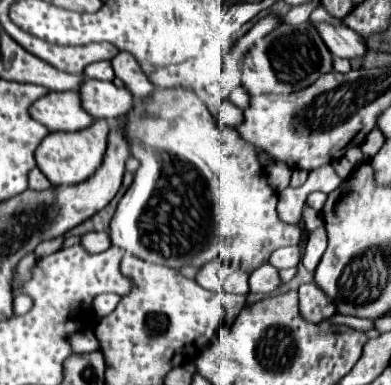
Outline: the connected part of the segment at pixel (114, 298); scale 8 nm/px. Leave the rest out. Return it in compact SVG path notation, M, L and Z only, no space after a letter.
M104 293L104 295L94 297L92 307L94 307L94 311L96 311L96 315L98 315L98 317L104 317L104 315L108 315L108 313L112 313L112 311L114 311L114 307L118 305L118 301L120 301L120 297L118 297L118 295Z

